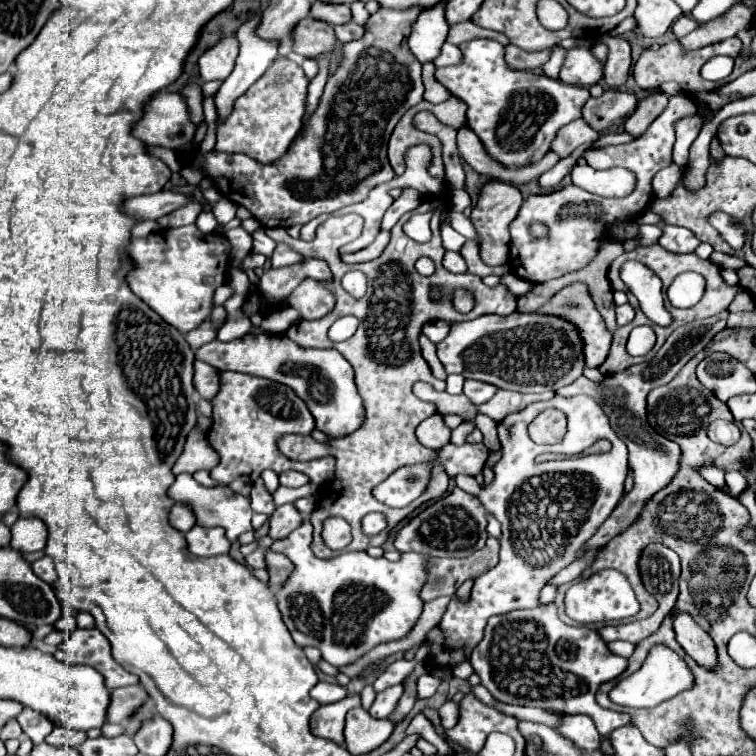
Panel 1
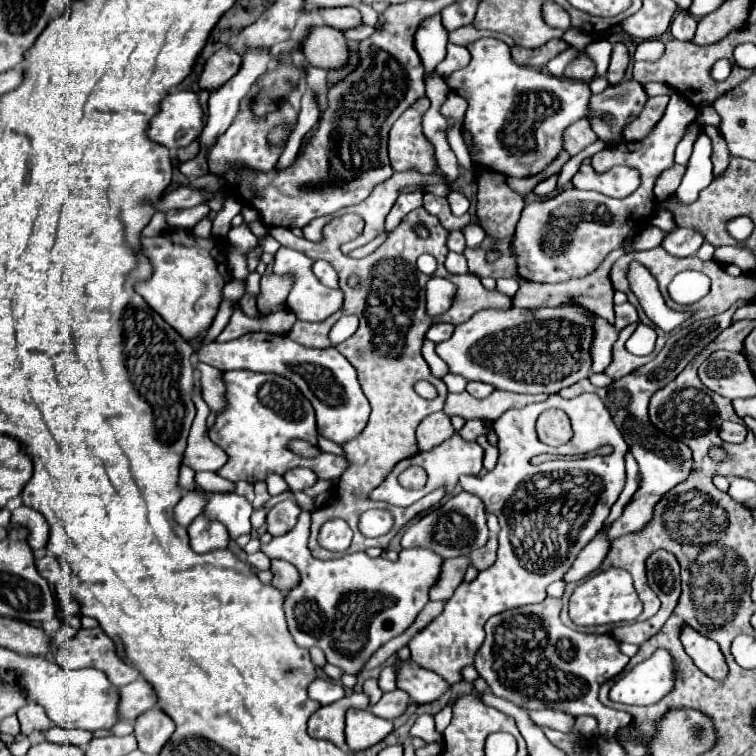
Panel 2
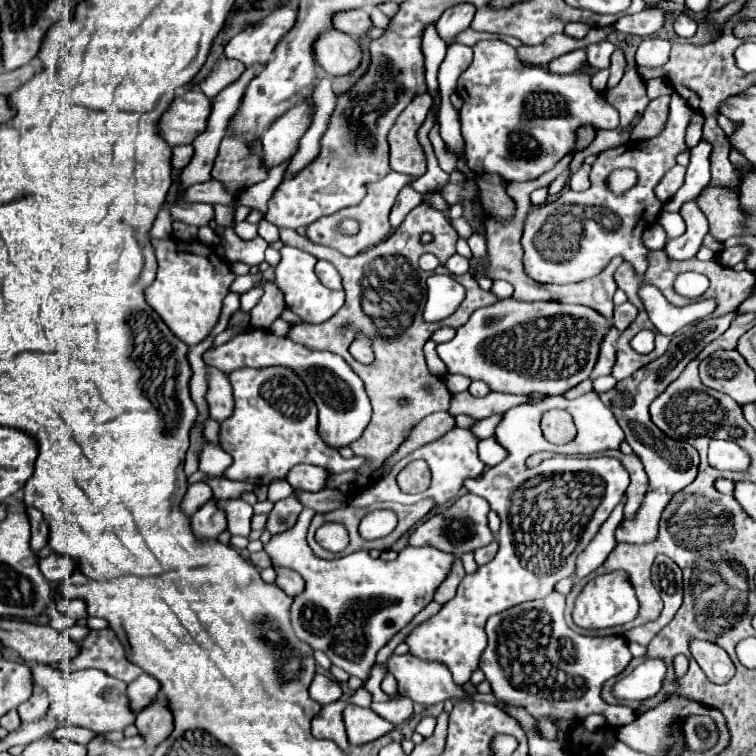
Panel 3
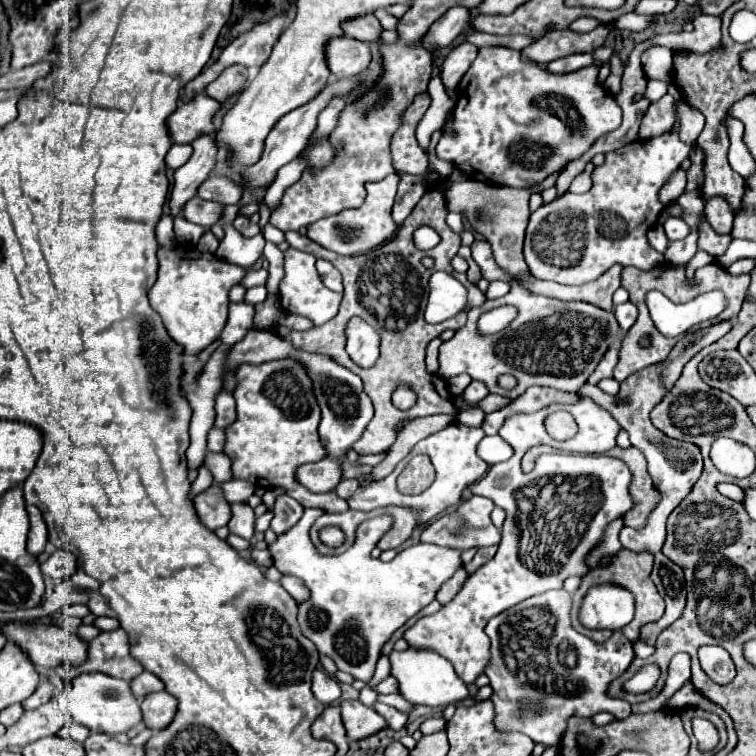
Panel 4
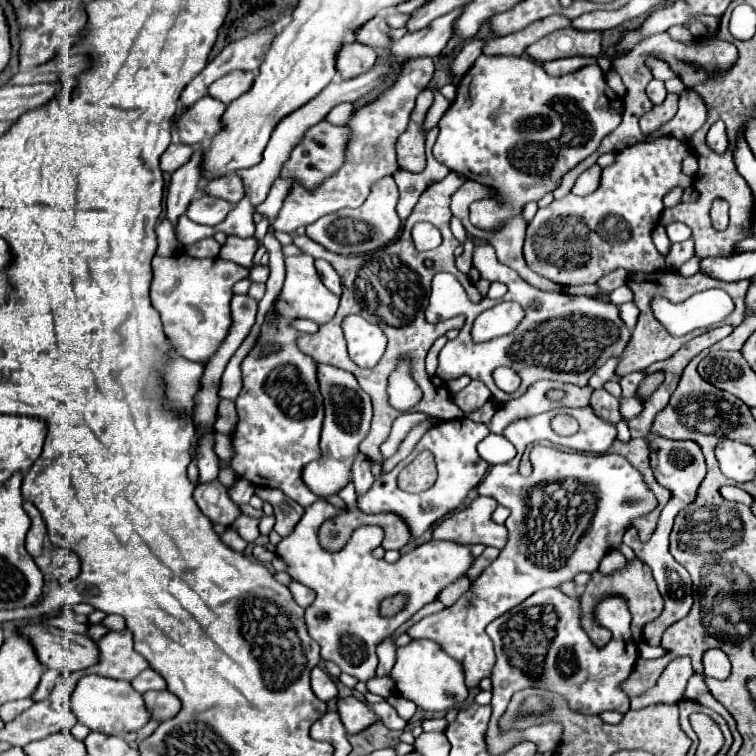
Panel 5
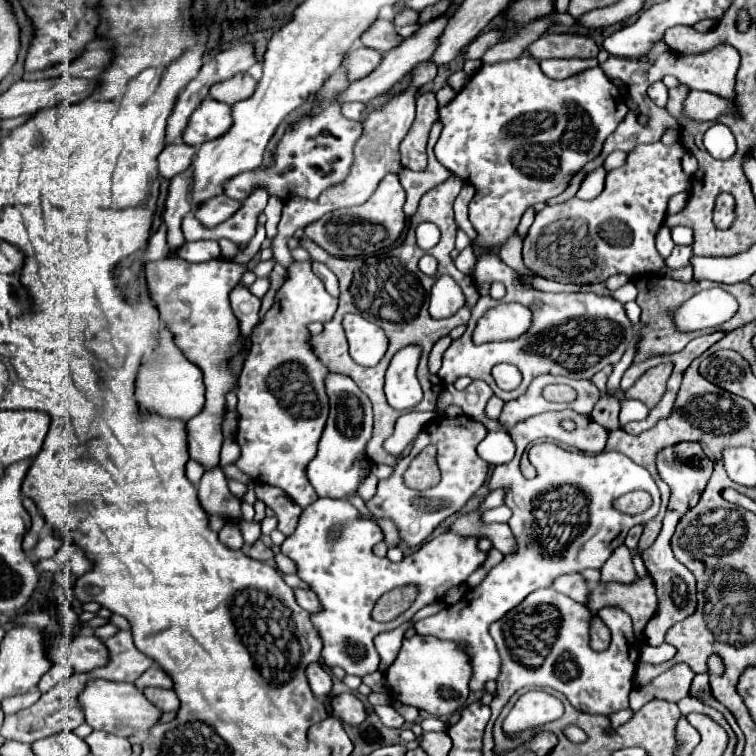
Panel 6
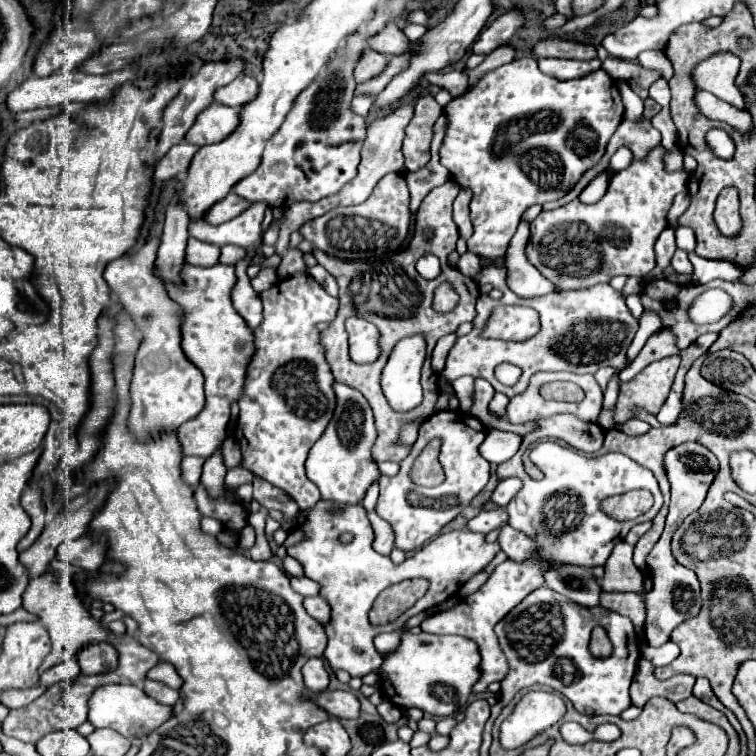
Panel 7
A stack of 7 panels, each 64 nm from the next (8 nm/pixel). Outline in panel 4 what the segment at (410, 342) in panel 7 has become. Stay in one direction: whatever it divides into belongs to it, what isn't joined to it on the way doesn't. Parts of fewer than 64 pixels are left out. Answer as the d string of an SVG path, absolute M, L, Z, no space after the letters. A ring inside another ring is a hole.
M398 384L394 394L392 394L392 403L400 410L411 408L417 401L417 395L408 388L406 384Z

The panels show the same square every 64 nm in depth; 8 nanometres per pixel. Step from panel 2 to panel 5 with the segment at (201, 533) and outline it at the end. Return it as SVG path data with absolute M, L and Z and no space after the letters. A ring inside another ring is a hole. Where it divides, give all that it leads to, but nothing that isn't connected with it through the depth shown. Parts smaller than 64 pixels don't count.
M216 478L212 482L204 482L196 486L194 492L196 504L200 506L200 510L218 524L230 526L230 522L234 522L240 516L240 508L236 502L232 502L228 488Z

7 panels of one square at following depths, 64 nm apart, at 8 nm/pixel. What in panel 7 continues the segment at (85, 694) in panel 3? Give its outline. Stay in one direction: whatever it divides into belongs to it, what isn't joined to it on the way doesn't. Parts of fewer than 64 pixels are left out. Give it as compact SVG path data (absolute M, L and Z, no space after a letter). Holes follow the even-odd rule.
M108 684L104 688L98 688L92 694L90 714L88 714L88 720L96 728L112 728L130 740L140 738L140 736L148 736L150 732L154 732L160 724L164 724L170 718L172 718L172 706L156 702L140 686L134 686L134 684L128 684L128 686Z

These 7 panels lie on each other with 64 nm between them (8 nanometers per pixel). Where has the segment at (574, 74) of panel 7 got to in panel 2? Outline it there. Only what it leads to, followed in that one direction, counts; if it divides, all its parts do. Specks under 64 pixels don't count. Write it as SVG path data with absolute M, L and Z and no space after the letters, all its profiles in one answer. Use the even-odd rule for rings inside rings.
M568 48L568 50L564 50L562 54L558 54L556 58L552 58L552 60L546 64L548 72L550 72L552 76L562 76L564 70L566 70L566 66L568 66L578 54L580 54L580 52L578 52L576 48Z

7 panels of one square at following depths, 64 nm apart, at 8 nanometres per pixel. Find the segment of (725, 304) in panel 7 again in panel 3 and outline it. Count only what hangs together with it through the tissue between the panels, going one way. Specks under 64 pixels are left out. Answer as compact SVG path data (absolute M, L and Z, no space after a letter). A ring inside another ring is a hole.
M646 287L639 290L639 296L652 324L660 334L672 336L684 326L710 316L716 310L714 298L700 298L688 306L674 306L668 302L656 287Z

